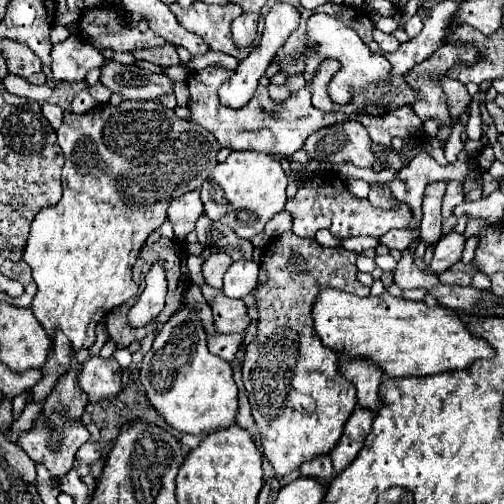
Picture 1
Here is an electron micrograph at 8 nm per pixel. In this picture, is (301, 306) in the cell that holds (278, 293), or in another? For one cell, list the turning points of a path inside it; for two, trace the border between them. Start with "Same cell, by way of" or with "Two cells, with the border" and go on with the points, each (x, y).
Same cell, by way of (293, 296)

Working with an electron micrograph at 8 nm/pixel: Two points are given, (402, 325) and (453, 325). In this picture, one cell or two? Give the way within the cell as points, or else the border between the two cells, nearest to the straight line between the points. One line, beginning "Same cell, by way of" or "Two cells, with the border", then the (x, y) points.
Same cell, by way of (427, 323)

